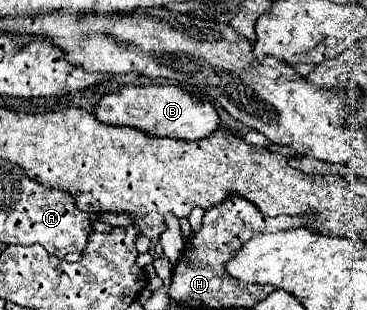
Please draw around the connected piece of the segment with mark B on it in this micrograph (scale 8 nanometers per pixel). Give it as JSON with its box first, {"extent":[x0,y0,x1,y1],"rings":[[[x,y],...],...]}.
{"extent":[96,85,220,141],"rings":[[[126,85],[122,89],[118,89],[118,93],[108,93],[100,99],[100,103],[96,105],[96,117],[100,117],[102,123],[132,125],[132,127],[144,129],[144,131],[160,135],[160,137],[176,137],[176,139],[192,139],[192,141],[210,137],[220,127],[220,117],[216,113],[216,109],[212,107],[212,103],[200,101],[198,97],[186,93],[184,89],[180,89],[176,85],[140,85],[140,87]]]}

